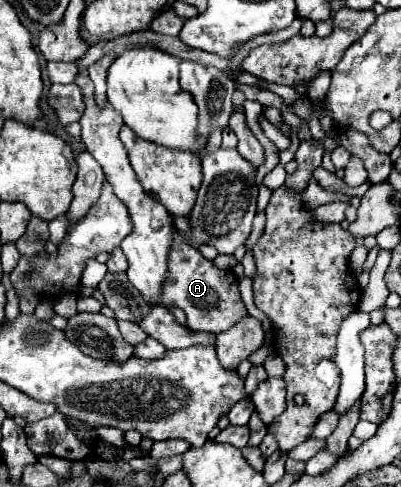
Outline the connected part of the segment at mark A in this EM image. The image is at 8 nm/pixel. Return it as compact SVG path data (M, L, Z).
M176 229L172 233L168 271L162 283L162 295L158 303L162 307L174 305L182 309L186 313L186 327L190 331L222 333L224 329L230 329L230 325L240 321L240 317L248 315L238 291L236 275L232 271L222 271L212 261L204 259L200 251L188 245Z

